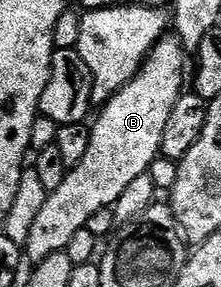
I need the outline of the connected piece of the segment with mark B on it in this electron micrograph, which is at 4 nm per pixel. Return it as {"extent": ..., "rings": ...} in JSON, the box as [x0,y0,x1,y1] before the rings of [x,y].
{"extent":[27,35,186,262],"rings":[[[164,35],[152,47],[135,78],[99,109],[100,117],[90,124],[90,146],[86,146],[82,162],[68,169],[58,190],[48,193],[45,205],[30,229],[27,259],[29,256],[32,262],[39,262],[50,258],[50,254],[65,251],[70,238],[86,228],[92,215],[115,206],[118,198],[122,198],[122,190],[126,190],[134,178],[147,173],[148,167],[160,155],[162,130],[166,130],[170,110],[174,110],[174,102],[178,102],[186,88],[184,55],[186,49],[180,37]]]}

